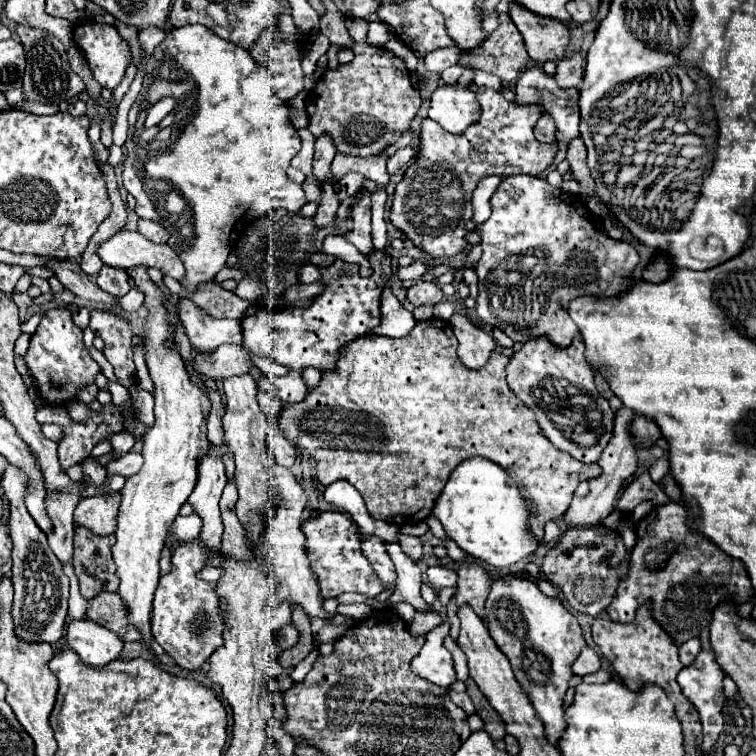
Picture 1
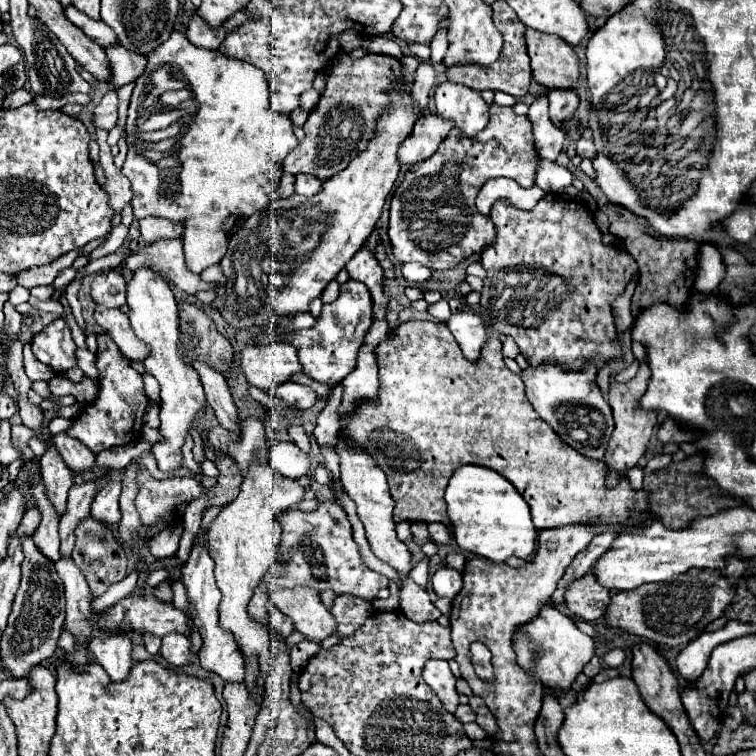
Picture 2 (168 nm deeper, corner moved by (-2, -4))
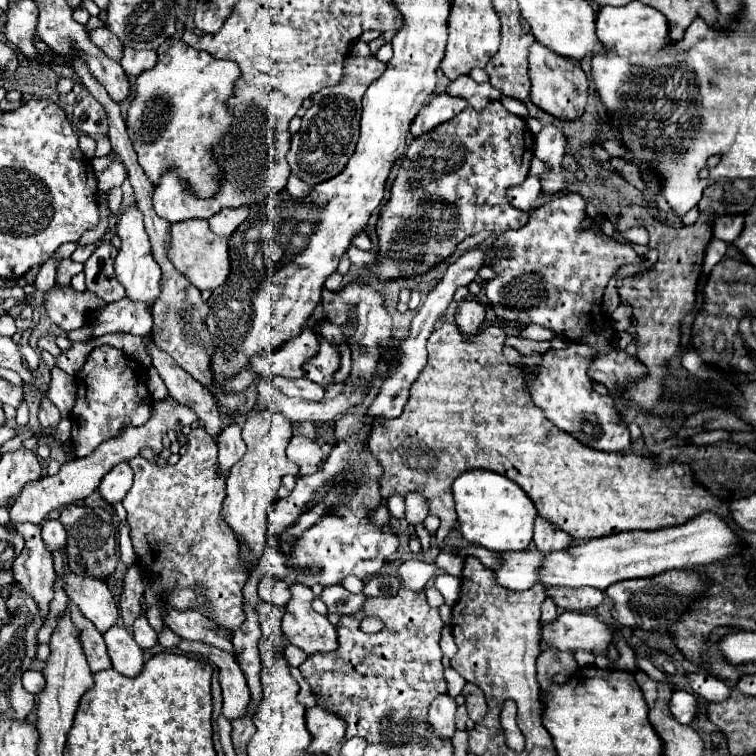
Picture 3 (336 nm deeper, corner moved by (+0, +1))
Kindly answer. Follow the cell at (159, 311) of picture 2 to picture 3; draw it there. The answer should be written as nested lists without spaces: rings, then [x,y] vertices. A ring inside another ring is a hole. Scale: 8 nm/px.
[[[131,206],[129,210],[125,210],[121,214],[121,218],[117,222],[117,234],[123,242],[121,250],[115,258],[117,280],[123,284],[125,294],[131,302],[143,302],[151,308],[157,302],[157,298],[161,296],[161,268],[153,260],[149,238],[147,238],[147,232],[143,228],[143,216],[139,214],[139,210],[135,210],[135,206]]]

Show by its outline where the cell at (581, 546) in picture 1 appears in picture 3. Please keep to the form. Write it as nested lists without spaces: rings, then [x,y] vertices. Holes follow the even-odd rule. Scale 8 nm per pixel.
[[[555,586],[555,588],[547,588],[547,596],[551,596],[557,606],[561,606],[563,610],[569,610],[569,612],[595,610],[603,602],[603,592],[591,590],[591,588]]]

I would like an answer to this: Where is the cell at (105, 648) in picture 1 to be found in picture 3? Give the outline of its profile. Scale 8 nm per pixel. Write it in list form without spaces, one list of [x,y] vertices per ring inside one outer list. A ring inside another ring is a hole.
[[[113,626],[103,634],[103,638],[113,668],[127,678],[137,676],[143,668],[143,650],[133,640],[133,634],[125,626]]]

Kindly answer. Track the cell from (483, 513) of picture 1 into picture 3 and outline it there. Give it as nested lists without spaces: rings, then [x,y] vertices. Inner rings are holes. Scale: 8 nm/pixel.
[[[467,470],[455,478],[453,500],[459,520],[459,530],[471,544],[495,552],[525,550],[533,538],[533,520],[537,510],[529,496],[511,480],[489,470]]]

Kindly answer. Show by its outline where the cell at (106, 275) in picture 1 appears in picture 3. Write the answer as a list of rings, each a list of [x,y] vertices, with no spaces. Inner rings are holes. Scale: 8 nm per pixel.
[[[99,244],[85,262],[83,272],[85,272],[87,290],[93,292],[103,302],[117,302],[125,298],[123,286],[119,286],[113,272],[115,256],[117,256],[117,248],[113,244]]]

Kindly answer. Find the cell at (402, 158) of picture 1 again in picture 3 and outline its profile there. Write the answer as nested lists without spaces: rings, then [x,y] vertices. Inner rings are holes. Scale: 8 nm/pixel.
[[[439,94],[435,96],[431,102],[427,102],[427,106],[417,114],[415,122],[411,124],[411,136],[419,138],[427,132],[431,132],[435,126],[455,118],[459,112],[463,112],[467,108],[467,102],[463,102],[463,98],[451,98],[447,94]]]

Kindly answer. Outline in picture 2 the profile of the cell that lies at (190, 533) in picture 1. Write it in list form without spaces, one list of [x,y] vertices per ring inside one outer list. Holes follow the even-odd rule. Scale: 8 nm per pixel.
[[[175,525],[175,527],[167,527],[165,531],[157,533],[153,539],[149,539],[147,547],[151,551],[151,555],[155,559],[163,559],[163,557],[173,557],[177,553],[177,547],[179,547],[179,539],[181,539],[181,533],[183,533],[183,527],[181,525]]]

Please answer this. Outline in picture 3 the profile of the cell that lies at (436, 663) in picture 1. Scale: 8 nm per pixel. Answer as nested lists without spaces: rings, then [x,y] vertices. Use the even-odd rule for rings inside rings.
[[[439,694],[429,706],[429,722],[435,726],[435,732],[441,738],[453,738],[455,712],[457,712],[457,702],[449,694]]]

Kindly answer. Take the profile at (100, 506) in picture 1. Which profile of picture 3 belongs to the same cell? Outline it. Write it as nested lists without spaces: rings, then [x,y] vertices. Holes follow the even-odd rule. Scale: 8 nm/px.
[[[121,462],[117,466],[113,466],[101,480],[99,484],[99,494],[107,504],[117,504],[125,498],[125,494],[129,492],[133,484],[133,470],[127,466],[127,462]]]

